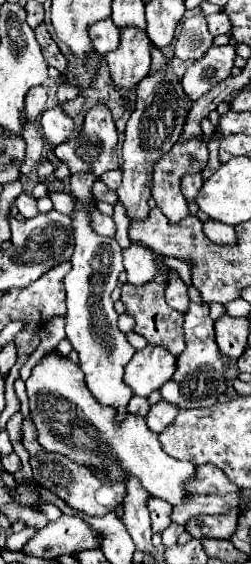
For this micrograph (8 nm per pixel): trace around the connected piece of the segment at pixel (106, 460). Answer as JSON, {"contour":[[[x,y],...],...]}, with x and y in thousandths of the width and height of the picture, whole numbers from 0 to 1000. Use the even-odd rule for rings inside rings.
{"contour":[[[211,622],[203,629],[187,629],[187,637],[163,637],[131,658],[124,668],[100,676],[108,683],[108,700],[116,700],[116,722],[124,722],[124,736],[147,757],[147,782],[171,796],[187,800],[219,800],[243,807],[267,807],[275,814],[307,817],[315,824],[378,824],[378,828],[410,828],[434,835],[442,853],[474,853],[490,846],[490,839],[530,839],[562,860],[610,878],[633,881],[681,895],[713,895],[729,878],[737,878],[737,853],[769,849],[777,842],[777,824],[761,824],[753,817],[713,817],[673,810],[633,778],[625,768],[602,768],[602,761],[586,757],[570,739],[538,739],[538,736],[506,736],[506,743],[490,750],[458,750],[458,729],[434,722],[410,722],[402,715],[378,711],[378,704],[363,700],[363,693],[347,690],[339,676],[331,676],[331,658],[315,654],[307,644],[283,644],[275,637],[219,629],[227,622]],[[299,732],[299,746],[315,754],[363,754],[390,764],[390,771],[418,785],[426,803],[378,803],[371,796],[299,785],[283,771],[259,771],[235,754],[291,754],[291,743],[275,746],[267,739],[291,739]]]}

